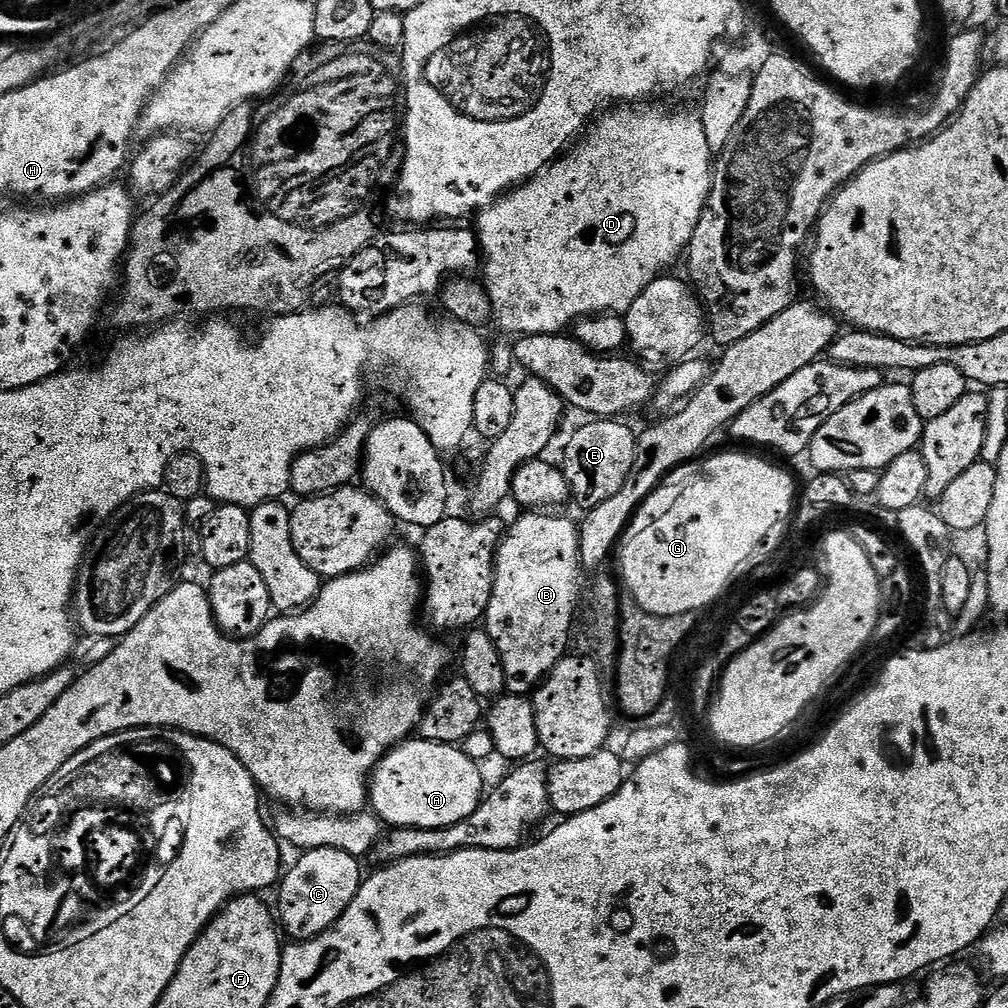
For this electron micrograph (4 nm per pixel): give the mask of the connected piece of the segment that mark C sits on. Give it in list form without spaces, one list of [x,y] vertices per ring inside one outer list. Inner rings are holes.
[[[310,849],[301,851],[296,860],[296,865],[292,869],[283,873],[279,881],[280,888],[280,912],[278,908],[278,920],[282,925],[283,931],[288,932],[293,941],[312,940],[318,934],[330,930],[342,918],[342,914],[354,902],[360,885],[362,875],[360,876],[361,861],[357,857],[351,856],[346,850],[340,849]]]

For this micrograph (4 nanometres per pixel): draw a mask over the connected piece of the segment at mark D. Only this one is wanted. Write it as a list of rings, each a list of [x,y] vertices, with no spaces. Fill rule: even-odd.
[[[620,106],[620,107],[617,107],[617,108],[616,108],[616,109],[615,109],[615,110],[612,110],[612,111],[616,111],[616,110],[617,110],[617,112],[612,112],[612,111],[609,111],[609,112],[608,112],[608,113],[607,113],[607,114],[604,114],[604,115],[608,115],[608,114],[609,114],[609,116],[604,116],[604,115],[601,115],[601,116],[600,116],[600,117],[599,117],[599,119],[597,119],[597,120],[596,120],[596,121],[595,121],[595,123],[593,123],[593,124],[592,124],[592,125],[591,125],[591,127],[589,127],[589,128],[588,128],[588,129],[587,129],[587,132],[586,132],[586,135],[585,135],[585,136],[584,136],[584,137],[583,137],[583,139],[581,139],[581,140],[580,140],[580,141],[579,141],[579,143],[577,143],[577,144],[576,144],[576,145],[575,145],[575,147],[573,147],[573,148],[572,148],[572,149],[571,149],[571,150],[569,150],[569,151],[567,151],[567,152],[565,152],[565,153],[563,153],[563,155],[561,155],[561,156],[560,156],[560,157],[559,157],[559,158],[557,158],[557,159],[555,159],[555,160],[553,160],[553,161],[552,161],[552,163],[551,163],[551,164],[549,164],[549,165],[548,165],[548,167],[547,167],[547,168],[545,168],[545,169],[544,169],[544,171],[542,171],[542,172],[540,172],[540,173],[539,173],[539,174],[538,174],[538,175],[536,175],[536,176],[534,176],[534,177],[532,177],[532,179],[530,179],[530,180],[525,180],[525,181],[524,181],[524,183],[523,183],[523,184],[521,184],[521,185],[519,185],[519,186],[517,186],[517,187],[515,187],[515,188],[513,188],[513,189],[512,189],[512,191],[511,191],[511,192],[509,192],[509,193],[507,193],[507,194],[505,194],[505,195],[503,195],[503,196],[501,196],[501,197],[499,197],[499,198],[497,198],[497,199],[496,199],[496,201],[495,201],[495,202],[493,202],[493,203],[492,203],[492,205],[491,205],[491,206],[490,206],[490,207],[488,207],[488,208],[485,208],[485,209],[484,209],[484,211],[483,211],[483,212],[481,212],[481,213],[479,213],[479,215],[477,215],[477,216],[476,216],[476,217],[475,217],[475,220],[476,220],[476,224],[475,224],[475,223],[474,223],[474,231],[475,231],[475,234],[476,234],[476,238],[477,238],[477,240],[479,240],[479,241],[480,241],[480,251],[481,251],[481,253],[482,253],[482,264],[483,264],[483,268],[482,268],[482,272],[485,272],[485,274],[486,274],[486,275],[488,275],[488,280],[487,280],[487,279],[486,279],[486,287],[487,287],[487,290],[488,290],[488,296],[489,296],[489,298],[491,298],[491,300],[492,300],[492,307],[493,307],[493,309],[494,309],[494,312],[495,312],[495,315],[496,315],[496,316],[497,316],[497,317],[499,317],[499,316],[504,316],[504,328],[505,328],[505,330],[506,330],[506,331],[508,331],[508,332],[516,332],[516,331],[517,331],[517,332],[516,332],[516,333],[520,333],[520,334],[535,334],[535,333],[538,333],[538,332],[541,332],[541,333],[542,333],[542,334],[560,334],[560,333],[563,333],[563,332],[564,332],[564,331],[565,331],[565,330],[568,330],[568,329],[571,329],[571,328],[572,328],[572,327],[573,327],[573,325],[575,325],[575,324],[576,324],[576,322],[577,322],[577,321],[578,321],[578,320],[580,320],[580,319],[581,319],[581,318],[583,318],[583,317],[592,317],[592,316],[594,316],[594,315],[597,315],[597,314],[624,314],[624,313],[625,313],[625,312],[626,312],[626,311],[627,311],[627,310],[628,310],[628,308],[629,308],[629,307],[630,307],[630,306],[631,306],[631,304],[632,304],[632,303],[633,303],[633,302],[634,302],[634,300],[635,300],[635,299],[636,299],[636,298],[638,298],[638,296],[639,296],[639,295],[640,295],[640,294],[642,294],[642,292],[643,292],[643,291],[644,291],[644,290],[646,290],[646,288],[647,288],[647,287],[648,287],[648,286],[650,286],[650,284],[651,284],[651,283],[652,283],[652,282],[654,282],[654,280],[655,280],[655,279],[656,279],[656,278],[657,278],[657,277],[658,277],[658,276],[660,276],[660,275],[661,275],[661,273],[663,273],[663,272],[664,272],[664,271],[665,271],[665,270],[668,270],[668,269],[671,269],[671,268],[668,268],[668,267],[670,267],[670,266],[671,266],[671,264],[672,264],[672,263],[674,263],[674,262],[675,262],[675,260],[676,260],[676,259],[678,259],[678,258],[679,258],[679,256],[680,256],[680,259],[681,259],[681,256],[682,256],[682,253],[683,253],[683,252],[684,252],[684,251],[685,251],[685,249],[687,249],[687,246],[688,246],[688,243],[689,243],[689,242],[690,242],[690,238],[691,238],[691,237],[692,237],[692,235],[693,235],[693,234],[694,234],[694,230],[695,230],[695,229],[696,229],[696,227],[697,227],[697,226],[698,226],[698,222],[699,222],[699,221],[700,221],[700,212],[699,212],[699,211],[696,211],[696,210],[700,210],[700,209],[703,209],[703,207],[704,207],[704,205],[705,205],[705,204],[707,204],[707,202],[708,202],[708,192],[709,192],[709,191],[710,191],[710,190],[711,190],[711,188],[712,188],[712,170],[713,170],[713,165],[712,165],[712,164],[711,164],[711,163],[710,163],[710,151],[709,151],[709,149],[708,149],[708,146],[707,146],[707,142],[706,142],[706,141],[705,141],[705,140],[704,140],[704,138],[703,138],[703,135],[702,135],[702,133],[701,133],[701,125],[700,125],[700,122],[699,122],[699,119],[696,119],[696,118],[693,118],[693,117],[692,117],[692,120],[691,120],[691,118],[690,118],[690,117],[688,117],[688,116],[683,116],[683,114],[682,114],[682,113],[680,113],[680,112],[672,112],[672,113],[668,113],[668,112],[667,112],[667,110],[666,110],[666,109],[664,109],[664,108],[640,108],[640,107],[644,107],[644,106]],[[687,196],[689,196],[689,198],[690,198],[690,199],[692,199],[692,204],[693,204],[693,206],[694,206],[694,207],[696,207],[696,210],[694,210],[694,212],[664,212],[664,211],[666,211],[666,210],[667,210],[667,208],[668,208],[668,199],[672,199],[672,200],[684,200],[684,199],[686,199],[686,198],[687,198]]]

